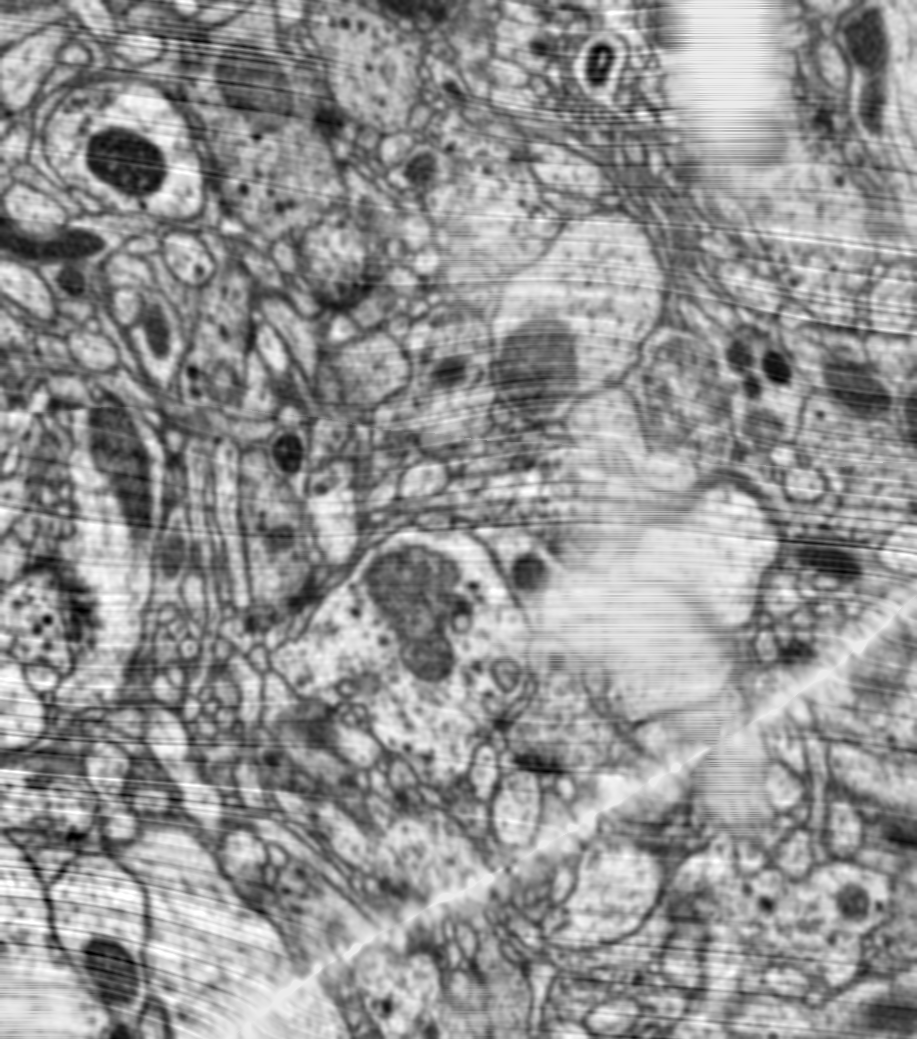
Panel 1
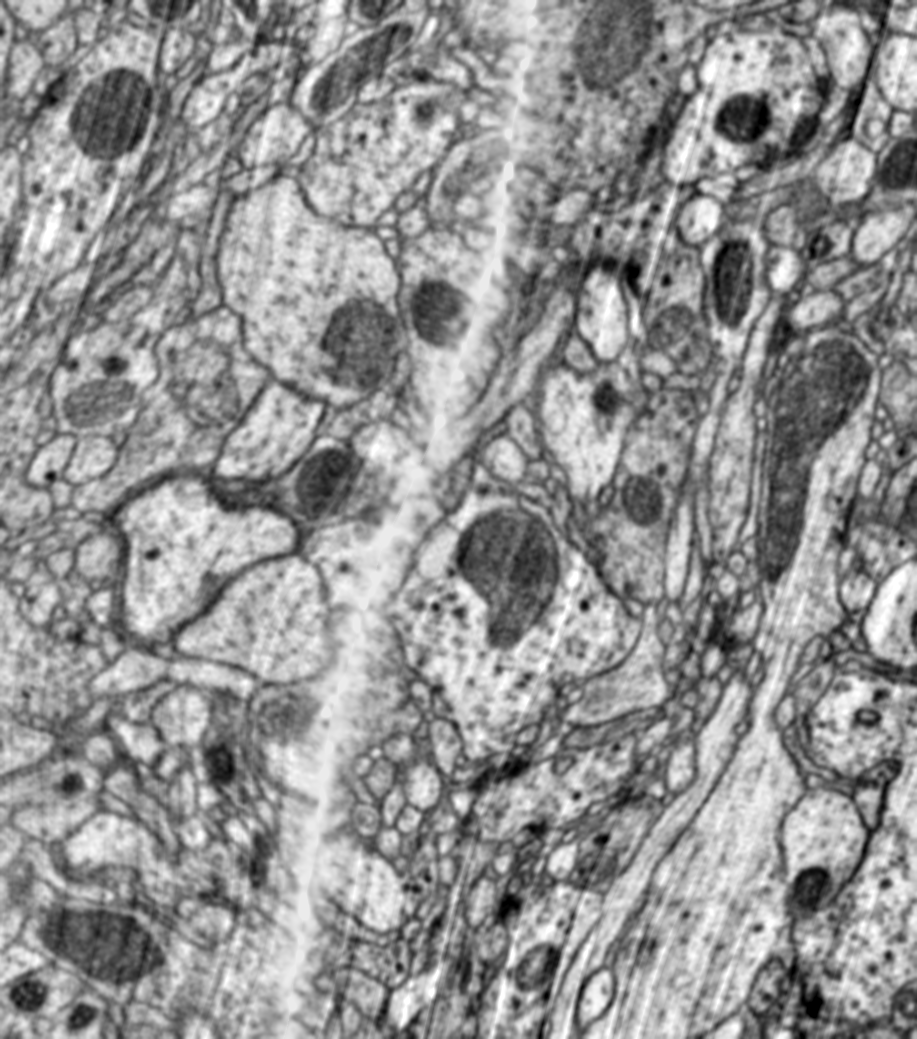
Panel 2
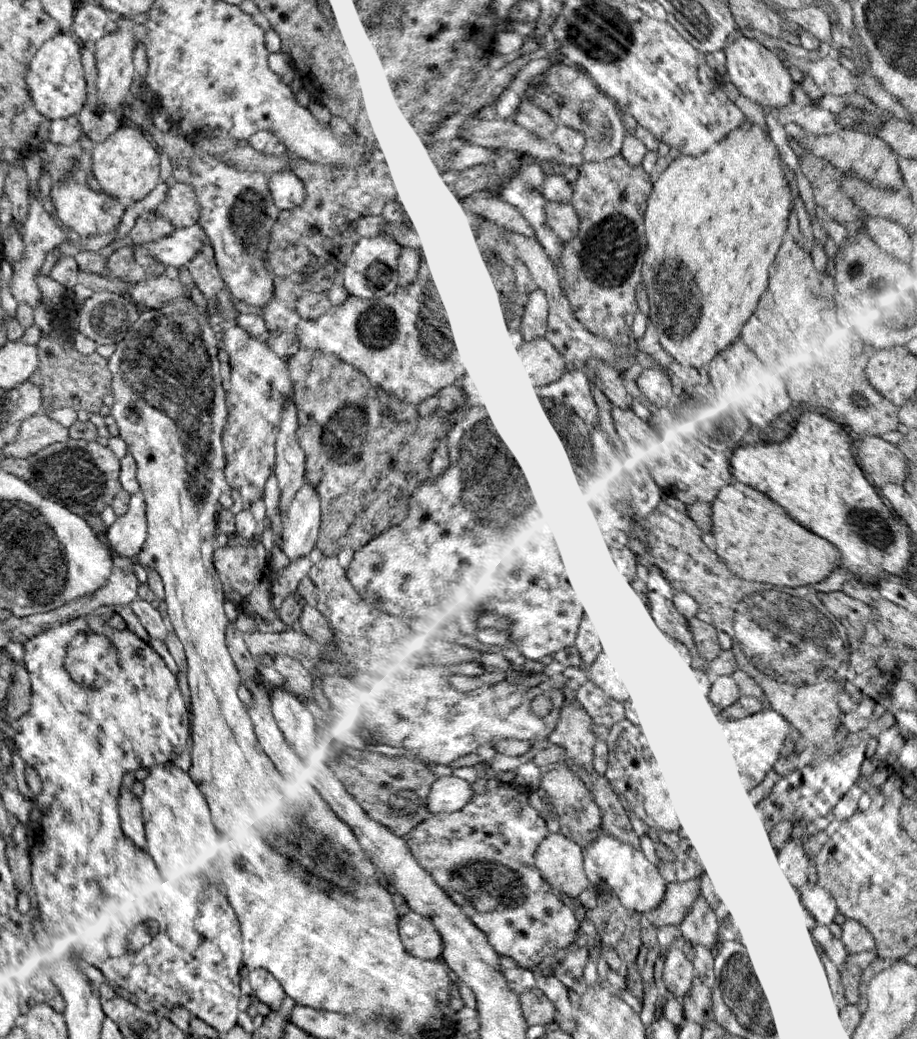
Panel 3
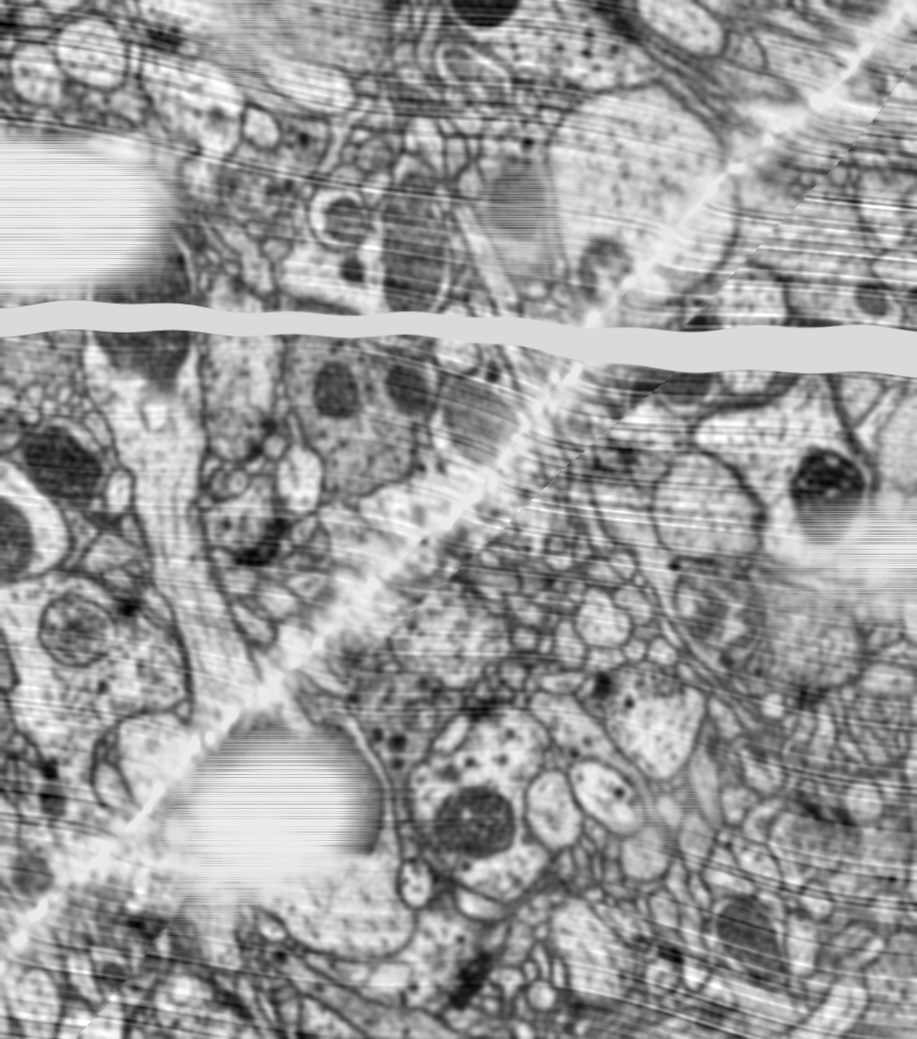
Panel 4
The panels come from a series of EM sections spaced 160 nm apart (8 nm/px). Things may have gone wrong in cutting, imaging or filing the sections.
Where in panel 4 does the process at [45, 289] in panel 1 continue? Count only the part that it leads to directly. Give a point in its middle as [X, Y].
[35, 75]

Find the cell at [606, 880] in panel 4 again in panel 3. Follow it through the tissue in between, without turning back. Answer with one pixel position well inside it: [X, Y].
[626, 936]

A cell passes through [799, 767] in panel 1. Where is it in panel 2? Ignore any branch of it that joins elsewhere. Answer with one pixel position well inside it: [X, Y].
[134, 709]

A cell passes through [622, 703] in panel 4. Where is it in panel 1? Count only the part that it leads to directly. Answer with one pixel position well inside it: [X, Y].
[617, 884]

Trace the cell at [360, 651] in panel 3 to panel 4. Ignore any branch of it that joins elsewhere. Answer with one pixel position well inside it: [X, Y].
[352, 544]

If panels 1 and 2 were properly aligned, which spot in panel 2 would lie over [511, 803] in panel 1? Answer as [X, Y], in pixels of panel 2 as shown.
[416, 768]

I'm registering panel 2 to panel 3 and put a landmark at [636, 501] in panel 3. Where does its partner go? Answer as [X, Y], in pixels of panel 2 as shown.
[429, 622]

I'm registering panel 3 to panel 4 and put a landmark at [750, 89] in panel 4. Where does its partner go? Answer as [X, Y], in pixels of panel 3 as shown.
[813, 146]

